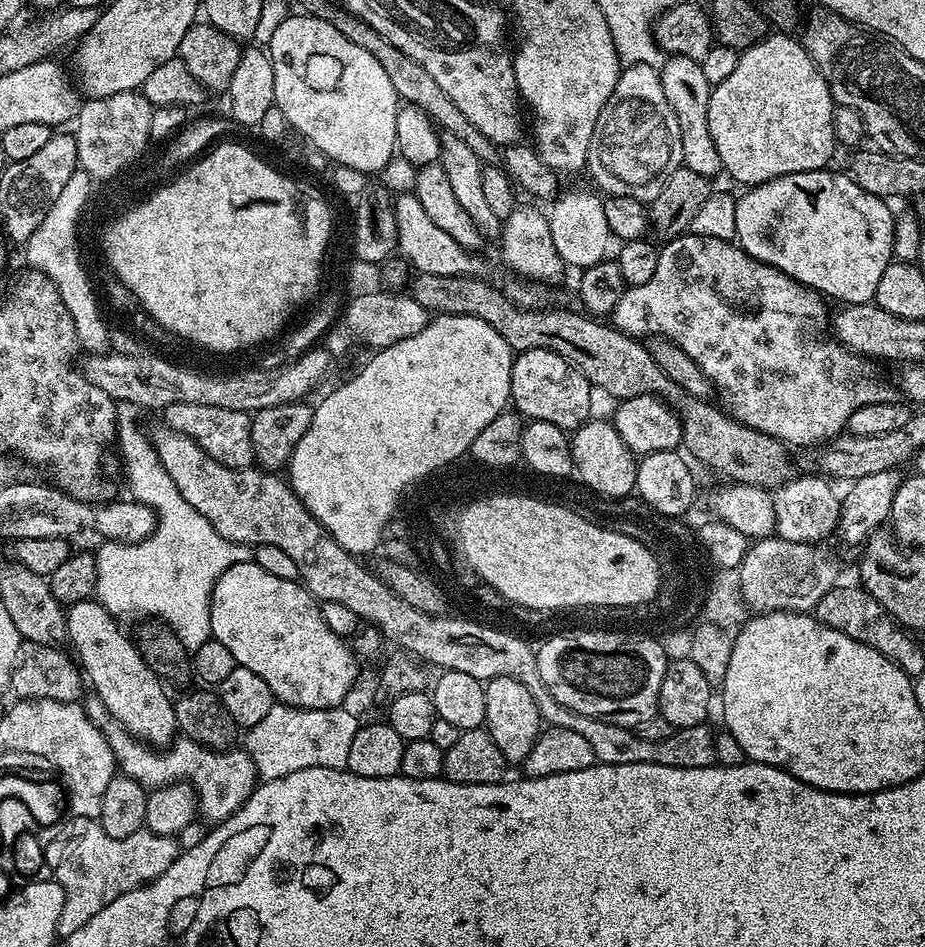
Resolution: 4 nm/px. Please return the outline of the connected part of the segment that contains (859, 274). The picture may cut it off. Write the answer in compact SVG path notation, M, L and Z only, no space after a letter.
M835 170L795 172L745 192L748 193L736 200L736 240L747 256L785 272L825 298L833 296L841 305L875 301L882 270L894 259L892 239L896 225L894 212L881 197L862 190L862 186Z

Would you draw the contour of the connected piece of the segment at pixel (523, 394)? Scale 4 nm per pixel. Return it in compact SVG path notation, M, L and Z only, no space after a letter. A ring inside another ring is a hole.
M545 348L515 353L510 374L510 394L511 407L529 421L541 420L565 430L575 430L587 424L593 415L592 383L567 358Z

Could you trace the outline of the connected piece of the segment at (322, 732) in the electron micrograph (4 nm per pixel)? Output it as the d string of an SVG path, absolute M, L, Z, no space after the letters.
M279 702L273 703L262 722L245 733L244 750L254 762L257 775L265 781L310 768L345 769L351 743L360 727L360 721L346 709L344 706L296 709Z

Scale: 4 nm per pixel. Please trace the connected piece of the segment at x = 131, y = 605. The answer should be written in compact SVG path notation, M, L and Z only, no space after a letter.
M125 400L119 401L118 445L120 444L120 456L124 459L124 472L128 475L129 486L132 487L131 499L145 504L155 512L156 528L144 541L138 541L136 544L104 542L101 543L100 549L95 549L98 582L94 596L110 615L117 618L152 616L148 618L163 622L175 632L185 648L195 650L207 640L213 639L210 606L212 591L218 578L222 578L222 574L226 574L230 566L249 563L253 559L254 552L249 545L222 538L222 534L218 534L218 530L214 530L214 526L210 526L210 522L206 522L206 518L202 518L202 514L198 514L198 510L194 510L194 506L186 502L186 498L178 492L174 478L170 478L166 466L162 466L149 433L140 429L140 416L142 409L137 404Z

